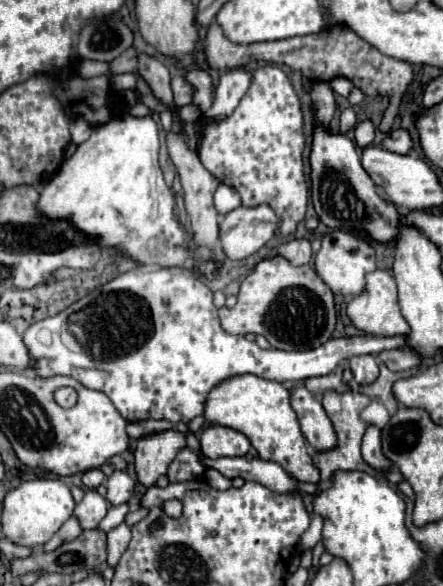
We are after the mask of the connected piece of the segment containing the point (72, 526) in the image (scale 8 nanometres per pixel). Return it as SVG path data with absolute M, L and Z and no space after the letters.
M72 515L62 527L60 527L60 531L44 545L44 549L46 551L54 551L56 547L60 547L62 543L66 543L66 541L72 541L72 539L76 539L78 535L82 533L82 527L80 527L80 523L78 523L78 519Z

